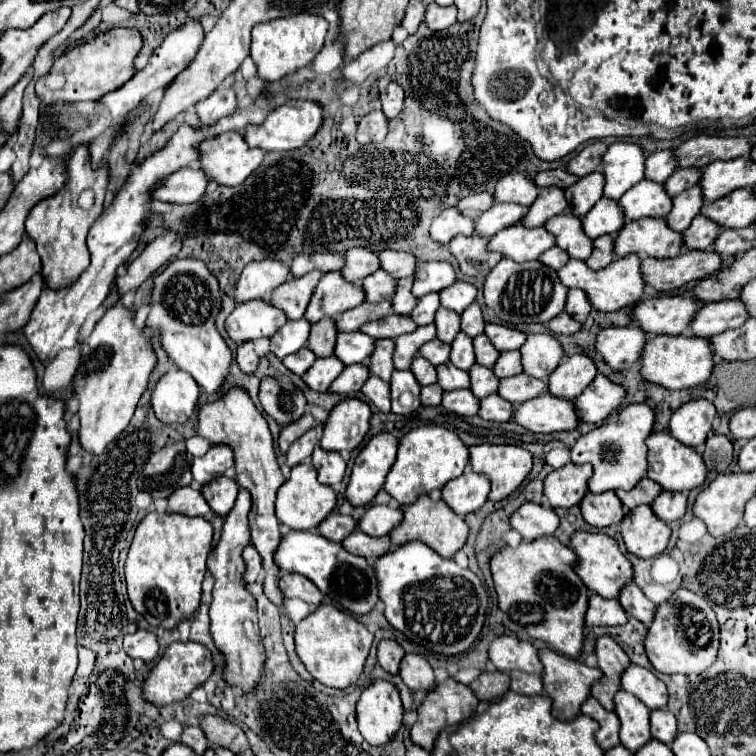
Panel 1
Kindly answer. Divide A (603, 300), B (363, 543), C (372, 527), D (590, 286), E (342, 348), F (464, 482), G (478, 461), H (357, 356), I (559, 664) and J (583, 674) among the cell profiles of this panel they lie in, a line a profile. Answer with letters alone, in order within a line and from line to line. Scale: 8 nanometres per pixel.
A D
B
C
E H
F
G
I J

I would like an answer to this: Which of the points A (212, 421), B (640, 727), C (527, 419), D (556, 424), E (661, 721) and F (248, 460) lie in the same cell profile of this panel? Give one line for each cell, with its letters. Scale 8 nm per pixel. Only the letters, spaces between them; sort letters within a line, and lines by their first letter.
A F
B
C D
E

